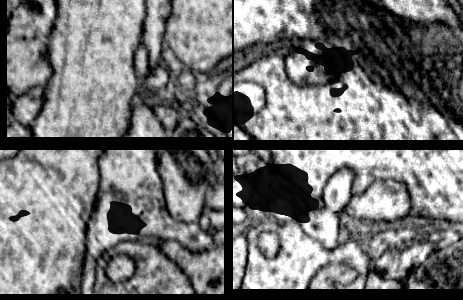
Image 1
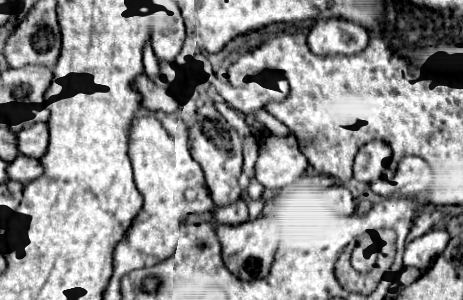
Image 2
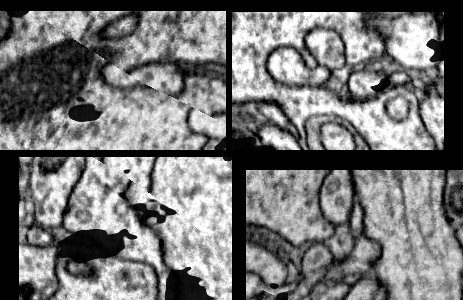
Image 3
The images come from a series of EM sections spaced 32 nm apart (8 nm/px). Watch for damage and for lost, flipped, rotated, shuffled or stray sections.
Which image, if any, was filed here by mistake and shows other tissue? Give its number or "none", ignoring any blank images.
none

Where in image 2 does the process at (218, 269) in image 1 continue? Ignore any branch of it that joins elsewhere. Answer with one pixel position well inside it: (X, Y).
(248, 248)

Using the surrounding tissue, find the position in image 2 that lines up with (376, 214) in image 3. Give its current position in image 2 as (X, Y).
(128, 49)

